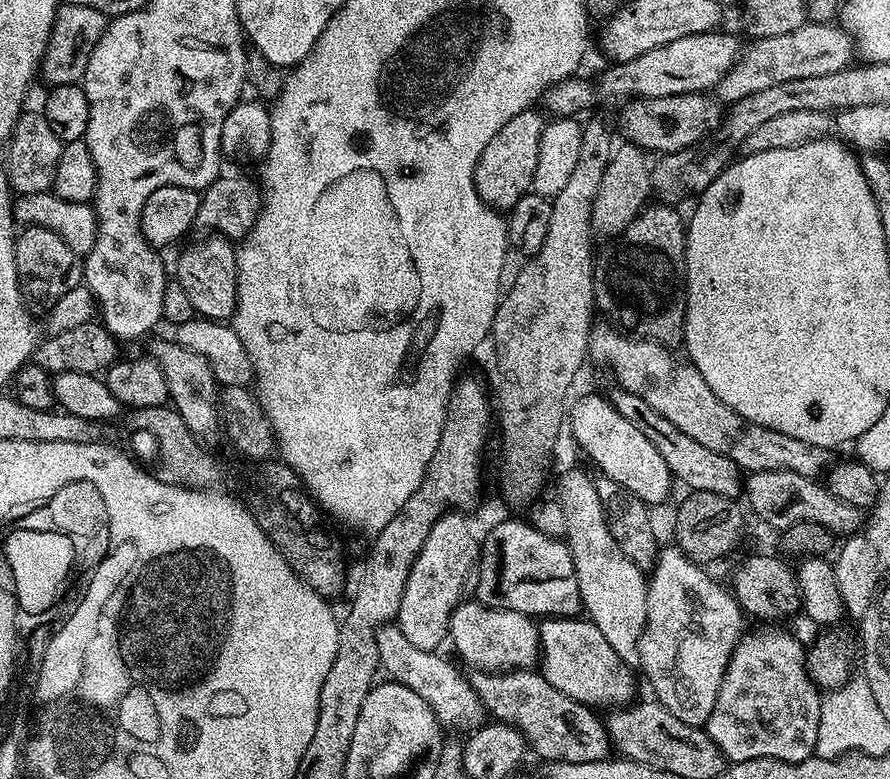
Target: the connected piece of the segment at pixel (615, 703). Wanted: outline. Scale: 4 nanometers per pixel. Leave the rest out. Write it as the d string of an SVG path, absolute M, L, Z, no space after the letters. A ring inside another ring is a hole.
M544 618L539 621L540 647L542 649L542 674L554 690L562 690L570 698L588 705L593 710L600 708L610 708L608 710L620 710L633 703L632 695L635 694L636 680L632 677L633 669L622 658L618 658L618 653L614 651L614 646L606 642L606 637L602 635L602 630L594 626L587 618Z

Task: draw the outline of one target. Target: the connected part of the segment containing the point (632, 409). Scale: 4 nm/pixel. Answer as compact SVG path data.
M616 390L616 393L611 393L610 399L618 410L618 414L622 414L622 418L634 422L634 426L638 426L638 430L642 430L642 434L646 434L646 438L650 438L654 450L658 450L658 454L662 454L662 458L666 458L666 466L679 483L681 480L685 484L685 489L694 492L709 492L729 498L736 498L739 492L741 495L742 469L730 458L726 458L722 454L714 454L714 450L706 450L706 446L702 446L702 442L694 442L694 438L682 434L682 430L678 430L678 426L674 426L674 422L662 418L662 414L658 414L658 410L646 406L646 402L642 402L642 398L623 390Z

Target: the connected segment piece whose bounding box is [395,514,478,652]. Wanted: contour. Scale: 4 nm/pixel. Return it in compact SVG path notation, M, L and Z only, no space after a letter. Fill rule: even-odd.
M463 515L444 516L430 530L422 550L416 556L402 590L402 606L398 606L395 623L406 634L410 646L423 652L437 651L440 643L449 639L448 627L452 612L461 603L464 583L468 580L468 571L473 571L478 560L478 540L472 537Z

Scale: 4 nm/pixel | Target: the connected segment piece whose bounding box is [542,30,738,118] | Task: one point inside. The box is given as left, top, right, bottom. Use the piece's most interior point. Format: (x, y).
(689, 64)

